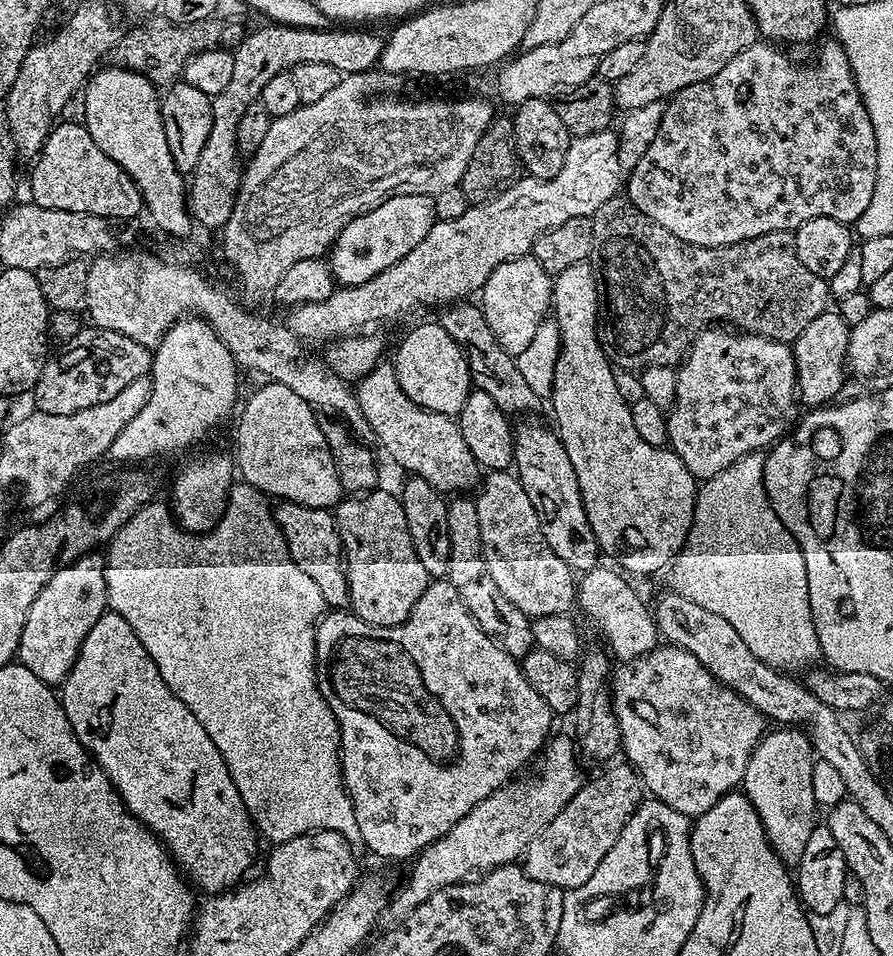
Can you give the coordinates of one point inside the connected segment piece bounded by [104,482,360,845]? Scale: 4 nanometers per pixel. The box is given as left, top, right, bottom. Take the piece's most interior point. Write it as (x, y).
(230, 621)

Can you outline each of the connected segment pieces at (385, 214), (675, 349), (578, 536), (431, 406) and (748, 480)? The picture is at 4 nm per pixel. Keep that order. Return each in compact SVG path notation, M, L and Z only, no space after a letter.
M393 194L380 201L360 216L355 216L338 234L330 249L330 267L335 283L340 286L370 282L374 274L382 274L394 262L406 258L437 221L432 209L431 196L418 194Z
M627 198L602 202L590 219L590 263L596 273L598 290L596 333L600 348L617 369L643 370L650 366L675 365L698 333L719 324L791 345L798 334L829 307L829 281L810 274L810 270L798 262L792 232L758 234L758 238L717 248L694 246L682 242L682 238L674 238L670 230L662 230L658 222L646 218Z
M516 424L512 434L512 462L514 475L520 481L522 490L526 490L526 498L530 498L530 506L534 506L534 514L538 514L538 522L542 530L542 538L566 566L570 566L573 573L583 574L601 563L602 553L600 543L594 538L590 524L584 510L584 499L580 494L578 480L574 474L574 466L570 458L566 458L566 450L562 446L560 437L551 427L543 428L540 424Z
M439 322L420 324L410 329L396 352L394 367L406 398L426 410L453 418L459 417L462 402L466 402L474 387L463 350L456 345L454 338L450 338L450 334L446 334L446 330L442 330Z
M751 452L748 456L738 458L738 462L726 466L726 470L714 474L714 478L703 481L699 485L696 494L696 513L692 516L692 528L688 531L686 547L676 555L676 559L672 561L666 575L668 575L668 584L672 587L669 589L675 595L702 606L702 610L710 610L714 614L718 614L718 618L726 618L726 622L730 622L730 626L734 626L734 630L738 632L738 638L742 638L742 642L746 644L746 650L750 650L750 654L754 654L754 658L758 658L763 664L768 664L769 667L777 670L796 670L792 668L800 667L807 660L817 659L819 646L818 638L814 634L812 615L808 606L808 587L806 586L804 559L799 548L793 546L781 535L781 528L780 521L777 520L772 512L772 507L768 504L768 495L764 493L764 456L760 452Z

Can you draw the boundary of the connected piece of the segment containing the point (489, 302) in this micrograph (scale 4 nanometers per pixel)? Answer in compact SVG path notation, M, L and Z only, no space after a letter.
M526 255L498 265L479 293L478 303L484 309L484 321L498 340L498 346L502 346L502 350L509 352L513 358L522 354L522 350L530 345L539 324L549 315L552 307L552 282L553 277L546 270L542 270L542 266L538 266L538 262L531 255Z

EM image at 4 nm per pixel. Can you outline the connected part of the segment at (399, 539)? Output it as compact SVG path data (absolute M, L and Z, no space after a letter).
M380 491L341 499L334 508L334 517L344 547L352 615L371 628L393 628L406 622L414 602L427 590L430 577L418 562L418 554L414 554L399 495Z

